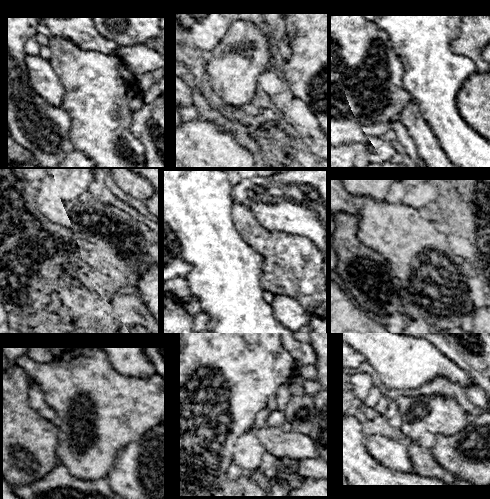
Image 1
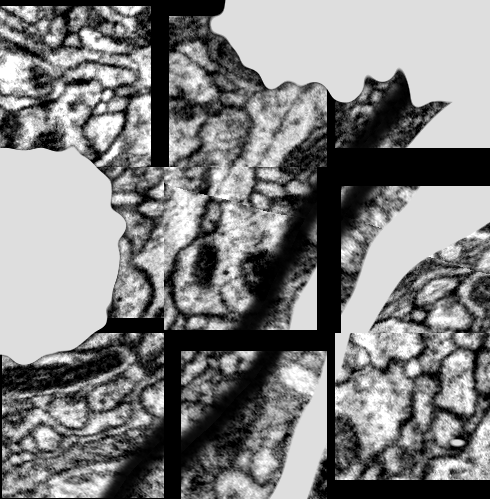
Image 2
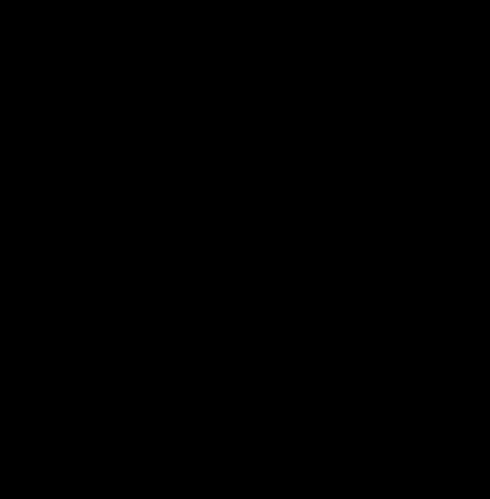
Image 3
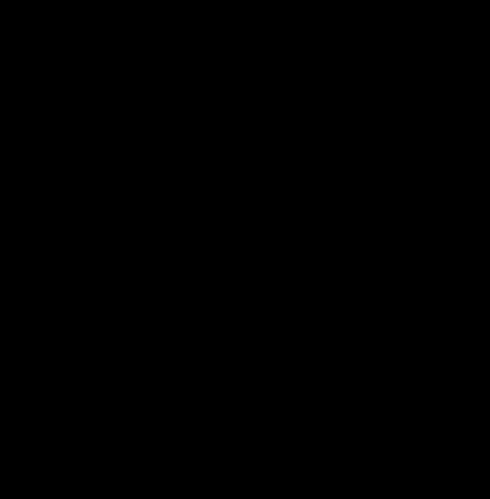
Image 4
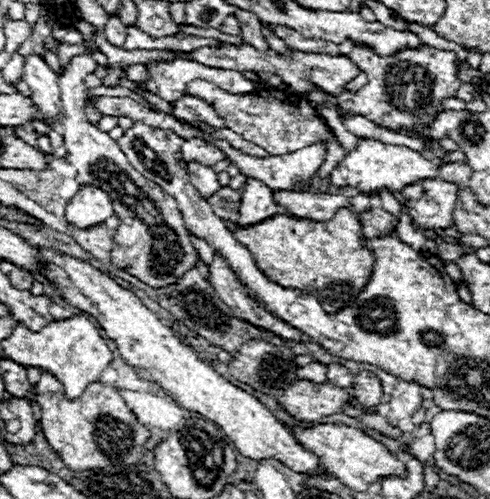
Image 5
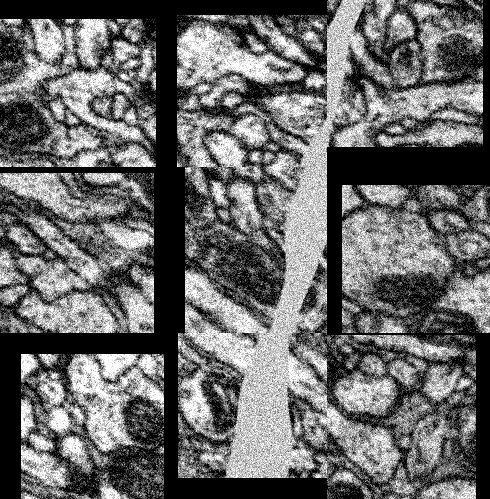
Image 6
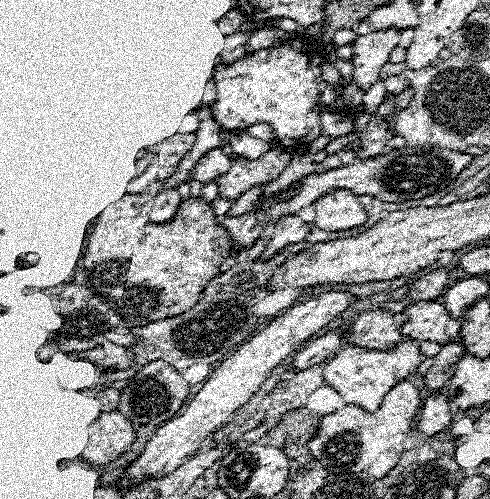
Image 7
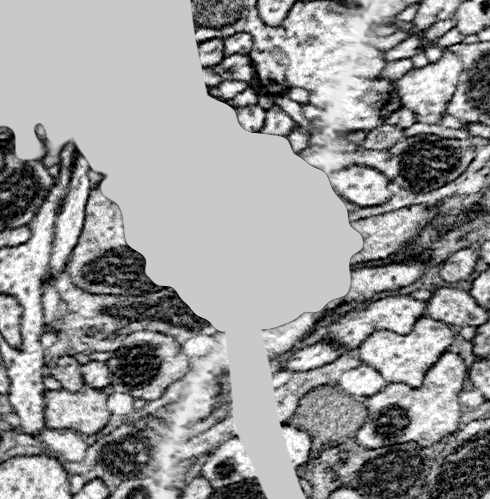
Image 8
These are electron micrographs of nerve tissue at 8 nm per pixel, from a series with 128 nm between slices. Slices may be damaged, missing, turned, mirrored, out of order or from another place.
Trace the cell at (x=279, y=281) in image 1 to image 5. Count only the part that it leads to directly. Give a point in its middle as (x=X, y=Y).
(x=282, y=122)

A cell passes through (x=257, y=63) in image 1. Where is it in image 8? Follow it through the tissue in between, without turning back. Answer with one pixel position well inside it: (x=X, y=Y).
(x=361, y=186)

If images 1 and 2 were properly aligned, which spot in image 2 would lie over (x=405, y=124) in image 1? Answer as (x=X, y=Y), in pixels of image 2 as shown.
(x=195, y=359)

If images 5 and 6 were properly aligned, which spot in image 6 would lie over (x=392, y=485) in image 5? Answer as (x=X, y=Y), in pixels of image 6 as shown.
(x=414, y=479)

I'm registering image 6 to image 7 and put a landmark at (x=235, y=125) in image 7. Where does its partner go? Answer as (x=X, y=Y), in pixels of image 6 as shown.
(x=238, y=84)

